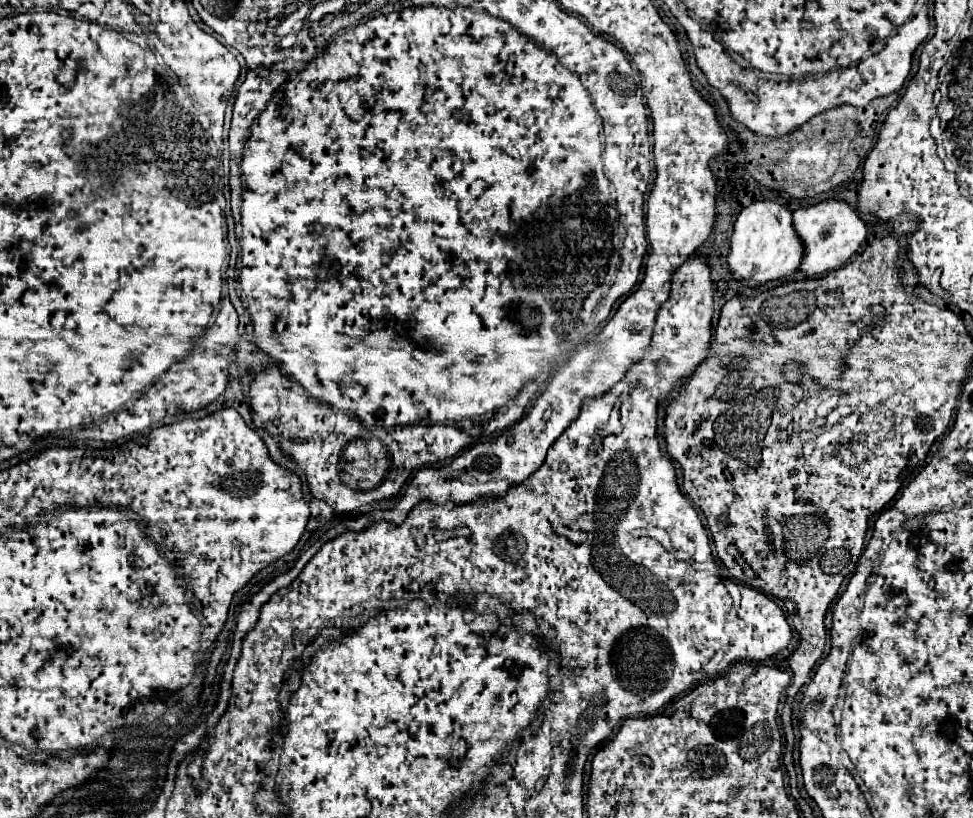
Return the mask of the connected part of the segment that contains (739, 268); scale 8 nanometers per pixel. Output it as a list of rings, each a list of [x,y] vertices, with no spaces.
[[[756,201],[750,207],[742,209],[734,223],[726,263],[734,281],[746,281],[748,289],[756,289],[770,281],[790,277],[798,269],[802,253],[804,247],[794,231],[792,213],[786,209],[786,205],[776,201]]]

